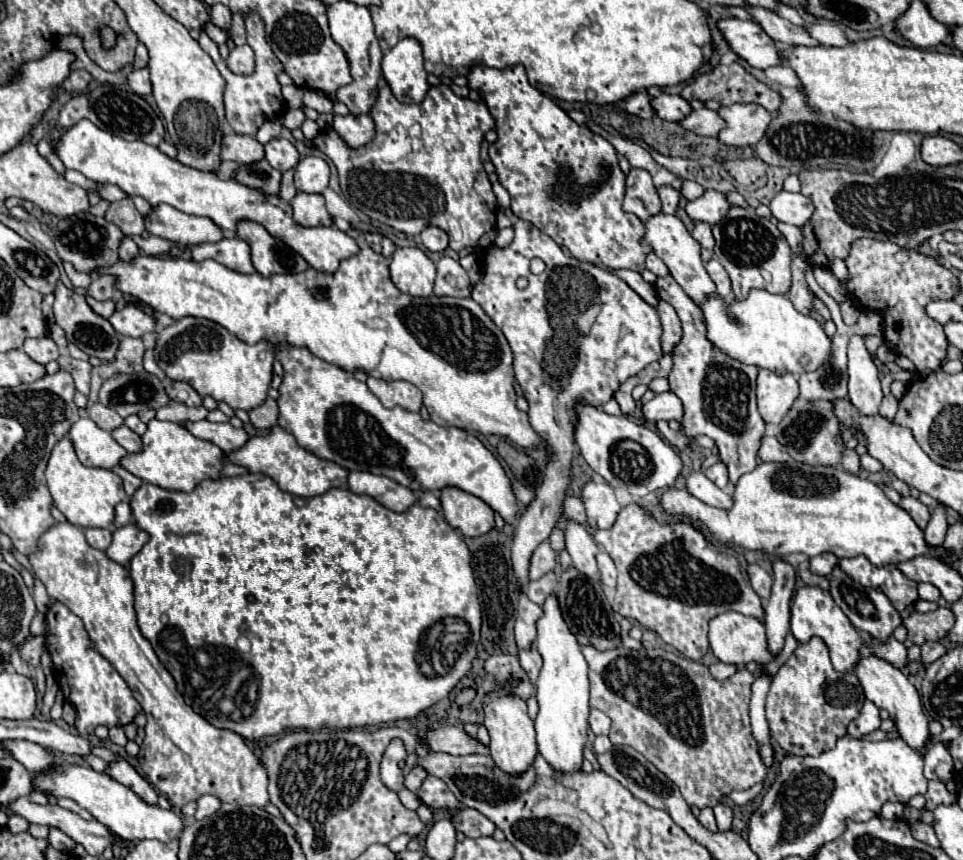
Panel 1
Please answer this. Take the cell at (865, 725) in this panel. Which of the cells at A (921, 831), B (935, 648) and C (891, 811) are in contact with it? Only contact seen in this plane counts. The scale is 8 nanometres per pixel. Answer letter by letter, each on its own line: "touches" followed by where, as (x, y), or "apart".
A: apart
B: apart
C: apart

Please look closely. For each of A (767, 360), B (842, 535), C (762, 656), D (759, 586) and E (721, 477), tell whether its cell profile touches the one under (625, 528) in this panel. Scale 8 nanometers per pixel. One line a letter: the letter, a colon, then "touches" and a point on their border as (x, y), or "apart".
A: apart
B: touches (722, 545)
C: touches (722, 613)
D: touches (751, 585)
E: apart

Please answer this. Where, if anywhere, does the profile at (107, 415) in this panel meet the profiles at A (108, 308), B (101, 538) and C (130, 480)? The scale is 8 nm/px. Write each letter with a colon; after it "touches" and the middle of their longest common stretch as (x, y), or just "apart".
A: apart
B: apart
C: apart

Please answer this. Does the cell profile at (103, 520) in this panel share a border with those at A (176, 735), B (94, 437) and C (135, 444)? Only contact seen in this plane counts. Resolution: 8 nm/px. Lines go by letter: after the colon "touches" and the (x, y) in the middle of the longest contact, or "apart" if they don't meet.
A: touches (75, 524)
B: touches (80, 461)
C: apart

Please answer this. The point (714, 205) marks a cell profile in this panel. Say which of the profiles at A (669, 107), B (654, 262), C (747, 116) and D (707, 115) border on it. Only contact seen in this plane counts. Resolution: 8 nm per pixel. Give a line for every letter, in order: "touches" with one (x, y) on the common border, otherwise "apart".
A: apart
B: apart
C: apart
D: apart

